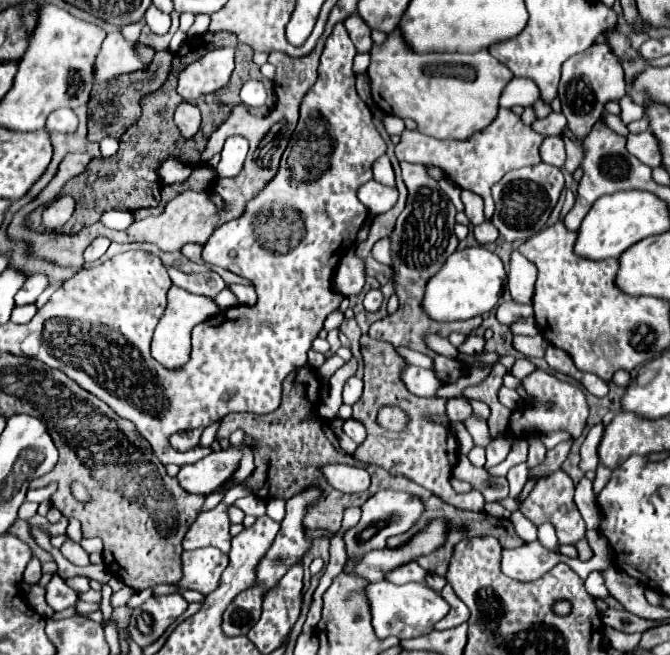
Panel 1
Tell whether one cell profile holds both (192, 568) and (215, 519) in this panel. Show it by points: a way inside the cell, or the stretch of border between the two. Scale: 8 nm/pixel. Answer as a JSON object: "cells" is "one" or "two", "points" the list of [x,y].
{"cells":"two","points":[[184,550],[194,551],[197,547],[217,548],[219,549],[219,551],[228,554]]}

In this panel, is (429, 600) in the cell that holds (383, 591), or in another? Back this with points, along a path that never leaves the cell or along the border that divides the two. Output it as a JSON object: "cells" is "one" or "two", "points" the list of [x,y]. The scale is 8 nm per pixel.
{"cells":"one","points":[[408,591]]}

